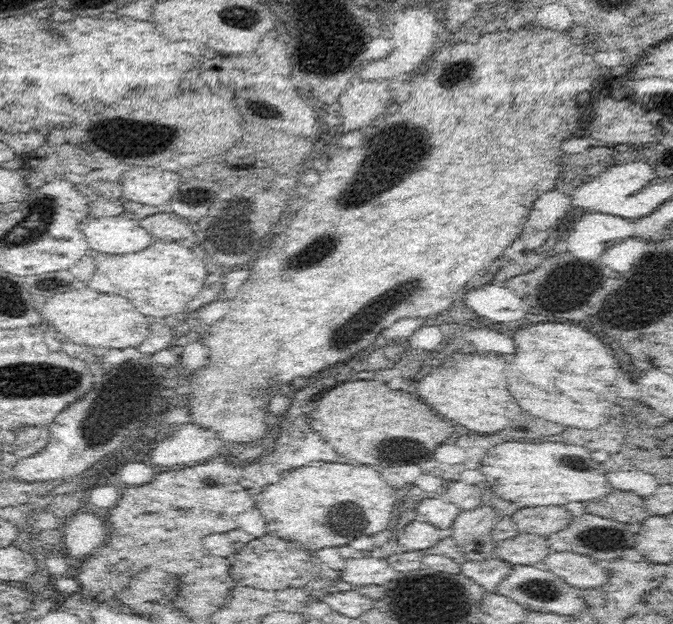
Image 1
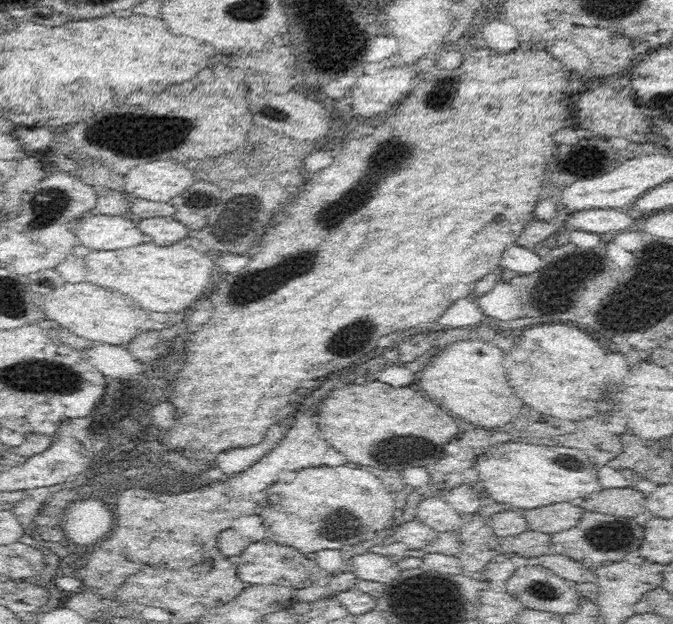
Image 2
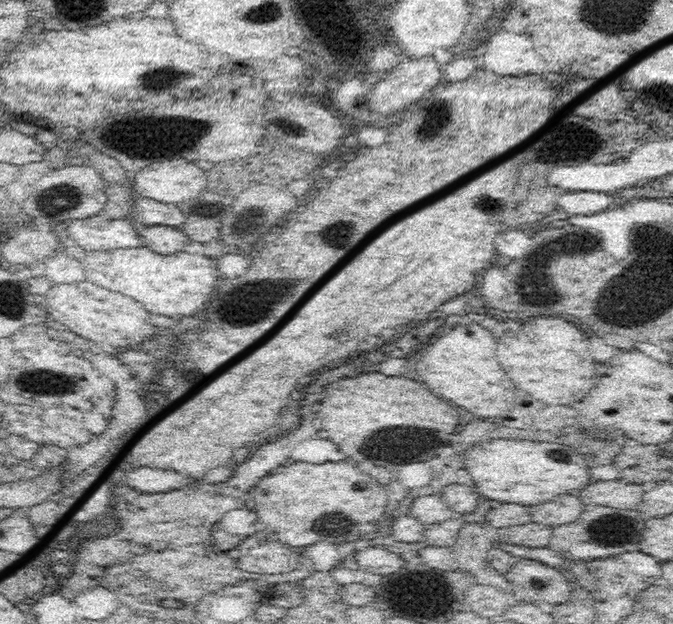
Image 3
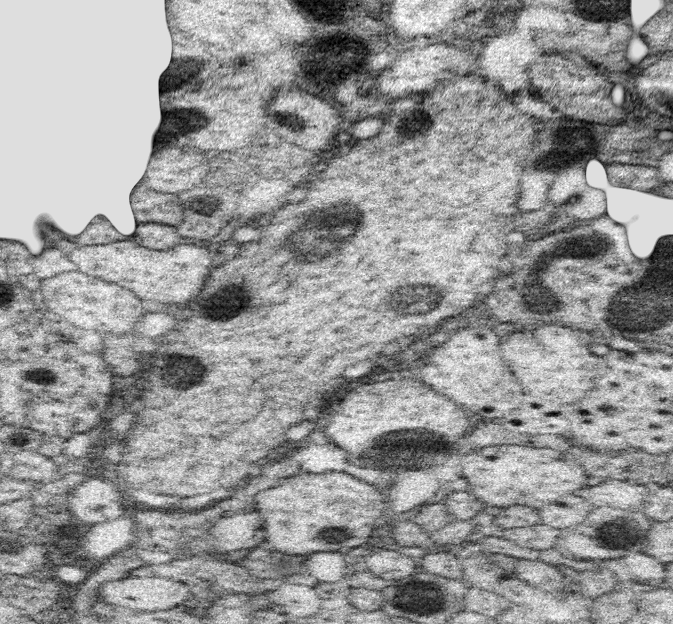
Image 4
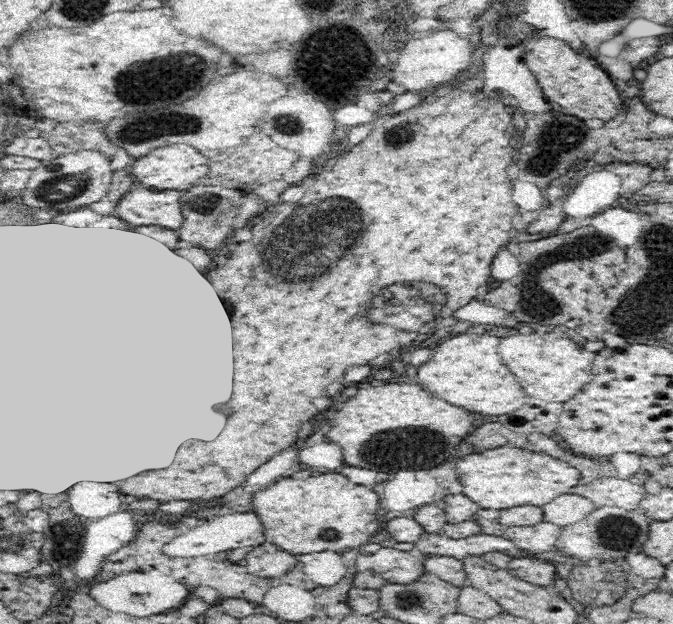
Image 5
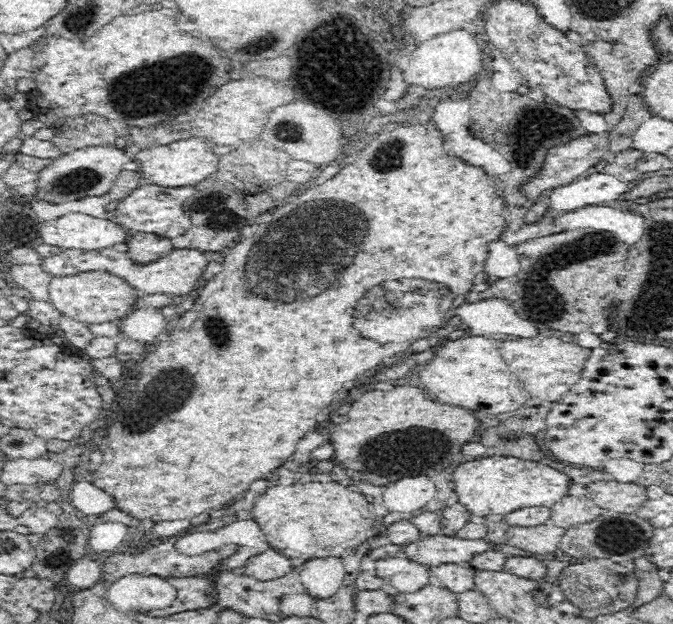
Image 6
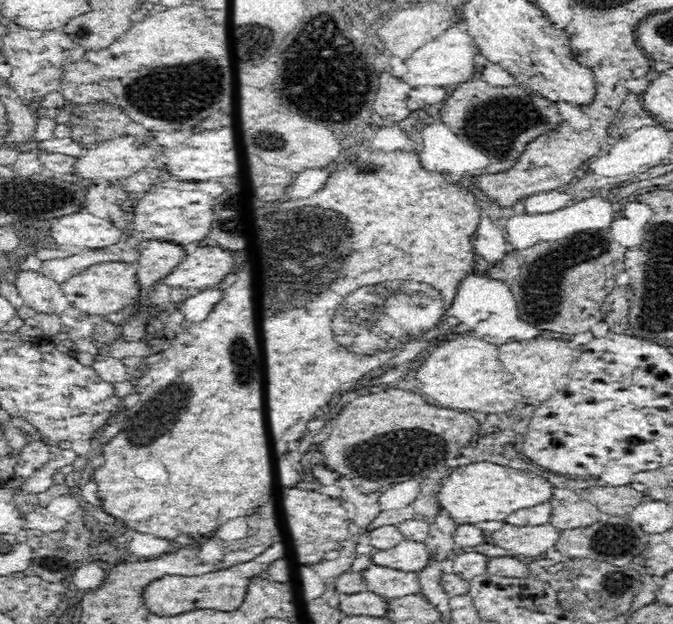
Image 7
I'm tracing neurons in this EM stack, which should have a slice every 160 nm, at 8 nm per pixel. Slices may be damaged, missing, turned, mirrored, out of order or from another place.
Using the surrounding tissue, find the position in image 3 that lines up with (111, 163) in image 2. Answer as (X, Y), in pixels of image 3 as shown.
(115, 168)

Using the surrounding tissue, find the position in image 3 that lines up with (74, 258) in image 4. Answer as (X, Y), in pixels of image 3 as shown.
(77, 262)

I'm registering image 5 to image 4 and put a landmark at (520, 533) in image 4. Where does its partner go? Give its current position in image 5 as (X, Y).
(520, 533)

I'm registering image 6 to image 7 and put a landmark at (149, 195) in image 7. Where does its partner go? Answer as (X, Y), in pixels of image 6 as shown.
(134, 197)

